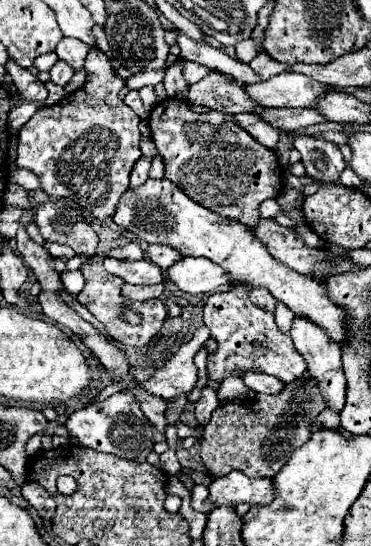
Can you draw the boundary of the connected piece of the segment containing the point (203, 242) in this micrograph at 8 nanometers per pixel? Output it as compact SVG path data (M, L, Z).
M148 179L136 189L128 189L122 193L116 215L112 215L114 223L126 227L136 233L138 239L146 243L168 243L182 251L184 257L208 257L214 263L222 265L232 281L242 281L252 287L266 287L278 301L286 303L296 315L308 315L308 319L316 321L324 327L336 343L344 339L344 311L336 307L326 295L324 287L308 275L300 275L288 265L272 259L264 245L254 239L246 225L236 223L232 219L220 217L214 211L204 209L194 203L182 189L178 189L168 179Z

